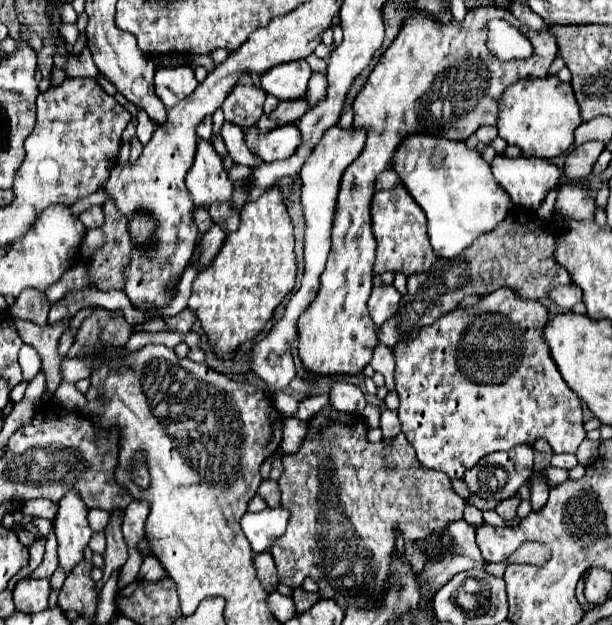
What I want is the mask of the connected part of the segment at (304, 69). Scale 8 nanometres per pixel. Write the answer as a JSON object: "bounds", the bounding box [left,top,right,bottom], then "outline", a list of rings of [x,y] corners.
{"bounds":[261,60,311,100],"outline":[[[305,60],[287,62],[287,66],[275,66],[269,74],[261,74],[261,88],[281,100],[293,100],[307,94],[307,82],[311,68]]]}

